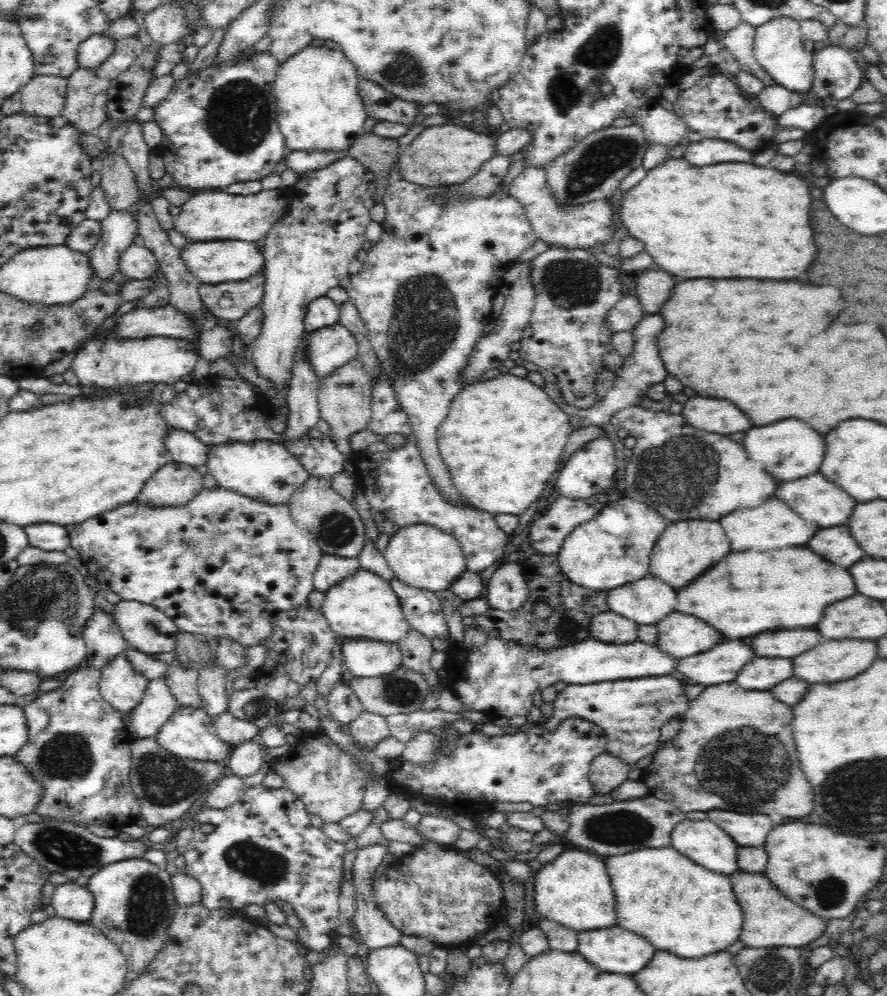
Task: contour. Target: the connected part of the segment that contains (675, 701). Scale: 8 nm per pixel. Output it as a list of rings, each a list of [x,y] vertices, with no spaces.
[[[670,676],[638,678],[638,680],[615,680],[601,683],[568,685],[557,693],[553,702],[553,716],[541,725],[555,731],[561,722],[569,718],[587,720],[597,724],[605,732],[606,751],[622,762],[634,762],[656,752],[660,744],[660,726],[672,716],[682,714],[688,708],[688,700],[682,694],[682,684]]]

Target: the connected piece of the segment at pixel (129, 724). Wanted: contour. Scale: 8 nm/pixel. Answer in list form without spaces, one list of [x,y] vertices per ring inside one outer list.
[[[158,676],[154,680],[148,681],[142,702],[134,710],[122,717],[126,730],[136,739],[146,739],[156,737],[162,725],[174,714],[174,711],[180,706],[174,698],[173,692],[165,681],[164,676]]]

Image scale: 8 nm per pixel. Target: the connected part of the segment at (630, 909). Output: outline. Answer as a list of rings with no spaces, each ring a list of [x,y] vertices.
[[[671,845],[610,856],[606,870],[616,894],[618,926],[642,934],[656,950],[698,958],[724,950],[738,938],[742,910],[736,904],[730,878],[694,864]]]

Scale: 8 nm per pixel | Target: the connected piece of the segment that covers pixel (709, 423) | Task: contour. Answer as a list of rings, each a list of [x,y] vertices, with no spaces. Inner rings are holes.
[[[690,398],[681,411],[691,427],[712,434],[734,434],[752,428],[750,420],[730,402],[714,398]]]

